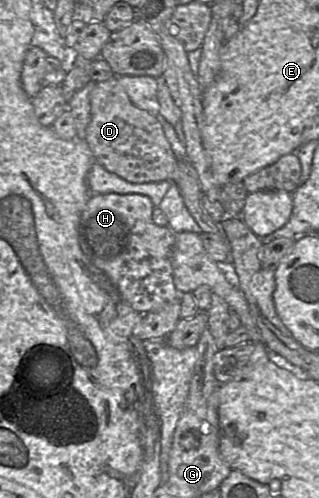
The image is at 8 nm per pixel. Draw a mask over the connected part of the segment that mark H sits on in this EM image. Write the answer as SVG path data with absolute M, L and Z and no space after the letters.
M94 194L81 214L78 240L87 258L109 278L138 313L162 309L180 300L174 286L171 256L175 233L153 222L154 205L142 194Z

